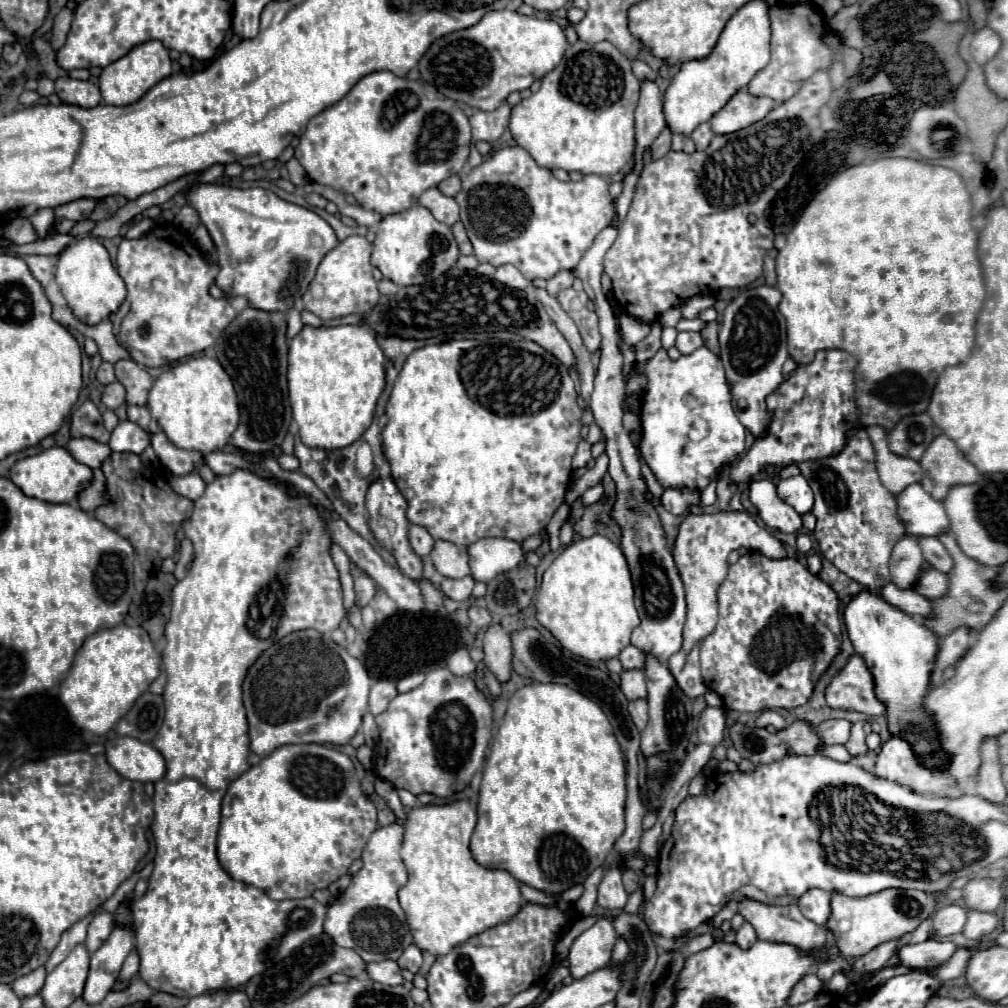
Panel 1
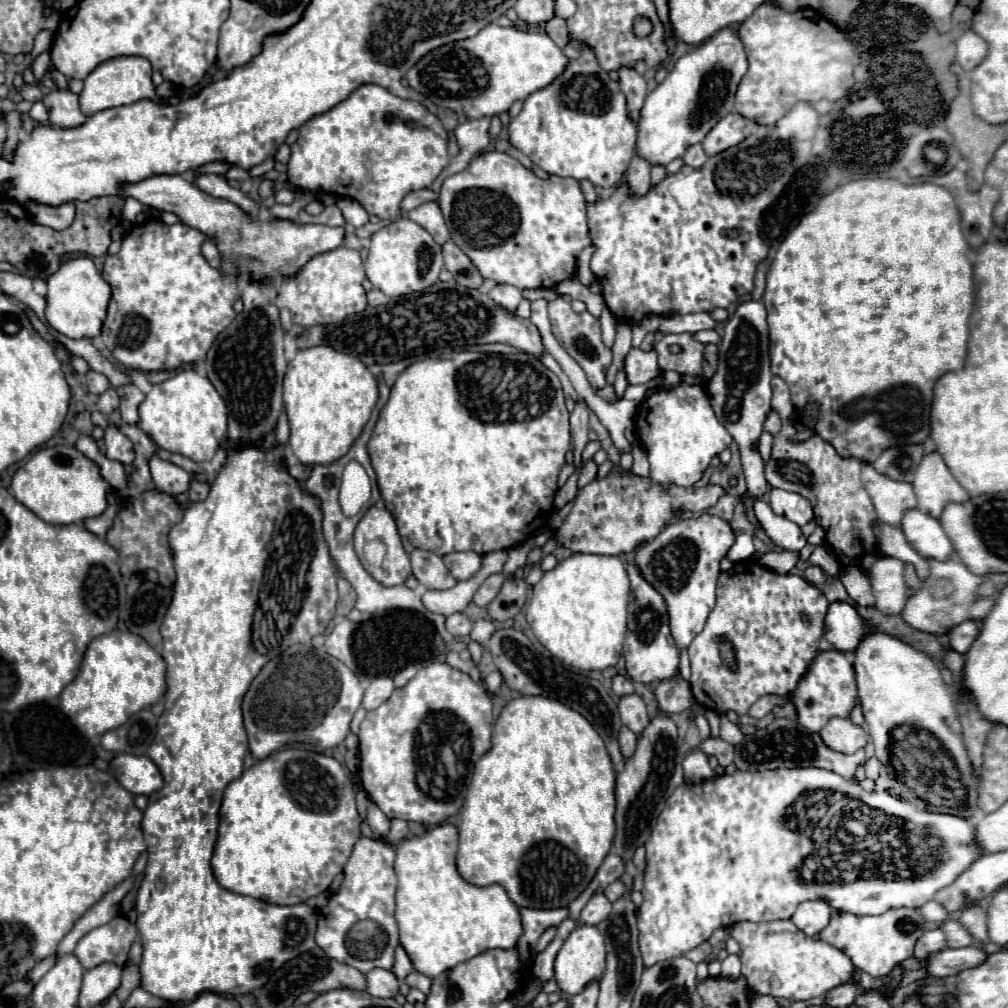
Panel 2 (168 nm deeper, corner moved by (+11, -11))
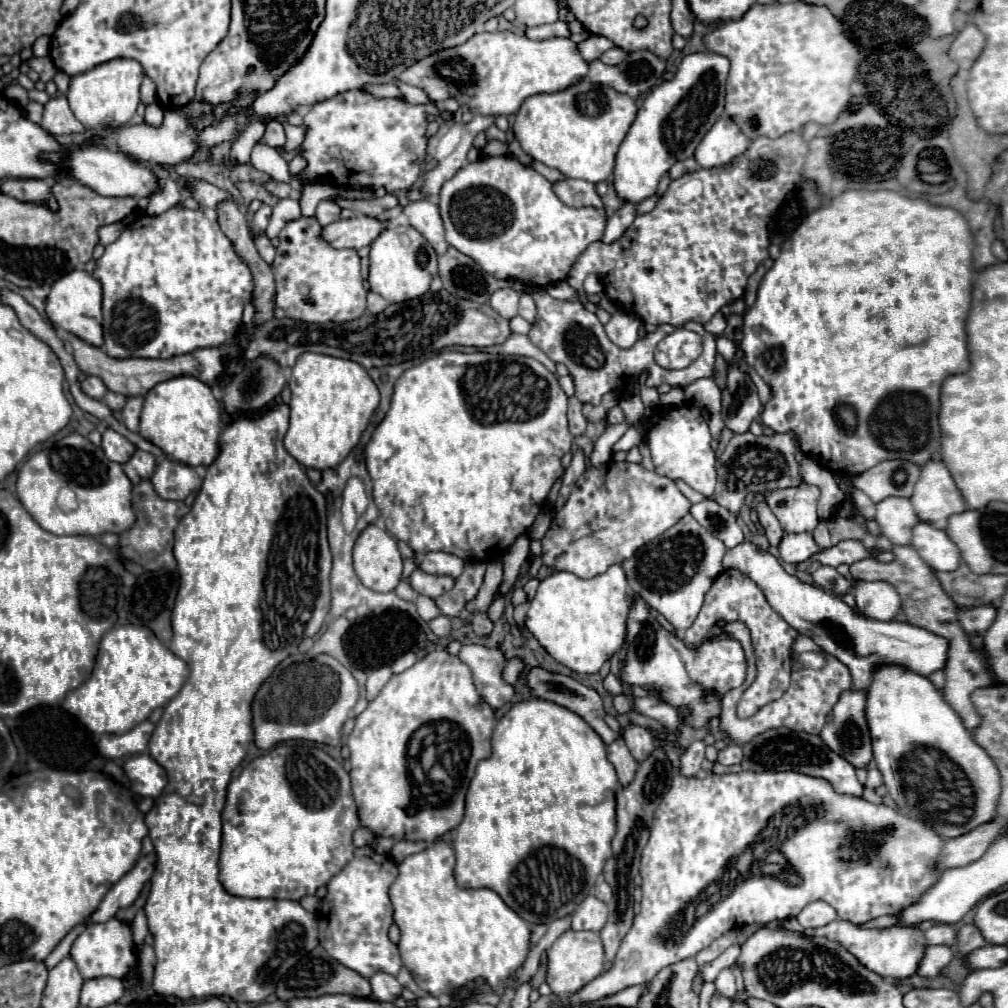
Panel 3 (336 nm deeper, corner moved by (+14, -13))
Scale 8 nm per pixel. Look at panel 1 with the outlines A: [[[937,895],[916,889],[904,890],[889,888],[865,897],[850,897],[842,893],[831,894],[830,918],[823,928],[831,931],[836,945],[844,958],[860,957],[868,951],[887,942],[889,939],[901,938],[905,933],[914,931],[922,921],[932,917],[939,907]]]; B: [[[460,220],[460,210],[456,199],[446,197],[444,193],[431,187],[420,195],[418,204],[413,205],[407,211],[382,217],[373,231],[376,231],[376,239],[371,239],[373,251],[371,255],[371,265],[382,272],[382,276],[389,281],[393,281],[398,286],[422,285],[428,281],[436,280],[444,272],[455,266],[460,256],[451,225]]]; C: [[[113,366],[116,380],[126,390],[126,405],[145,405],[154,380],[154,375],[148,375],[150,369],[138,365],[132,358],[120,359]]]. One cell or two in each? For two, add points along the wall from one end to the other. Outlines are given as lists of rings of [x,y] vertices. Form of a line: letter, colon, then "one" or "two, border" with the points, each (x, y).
A: one
B: two, border (418, 204), (421, 204), (437, 220), (450, 226)
C: one

